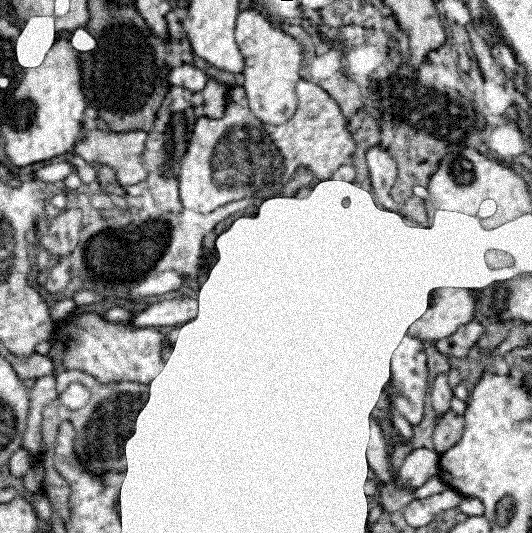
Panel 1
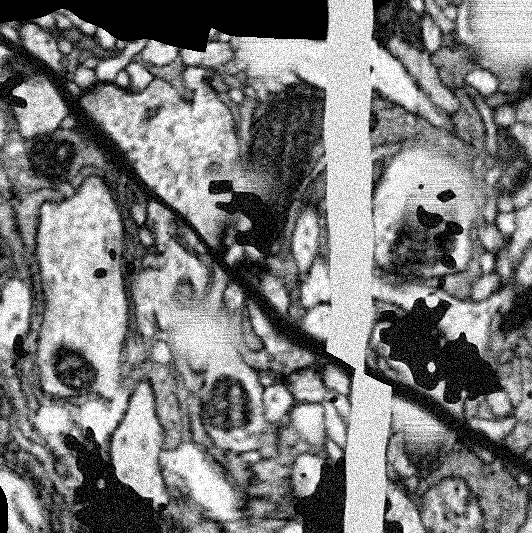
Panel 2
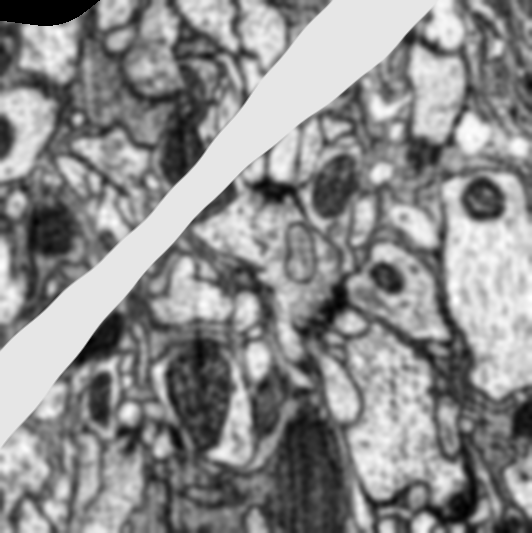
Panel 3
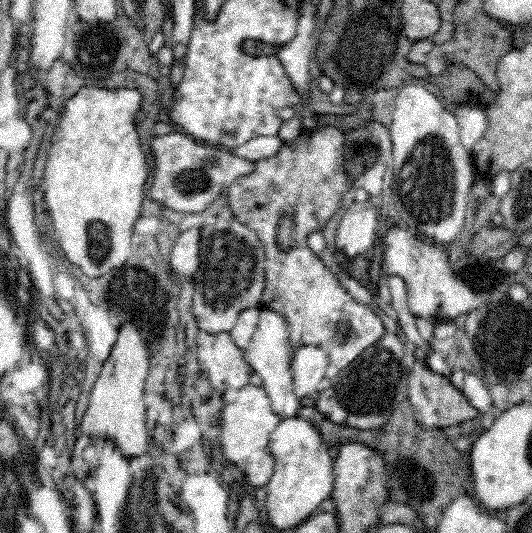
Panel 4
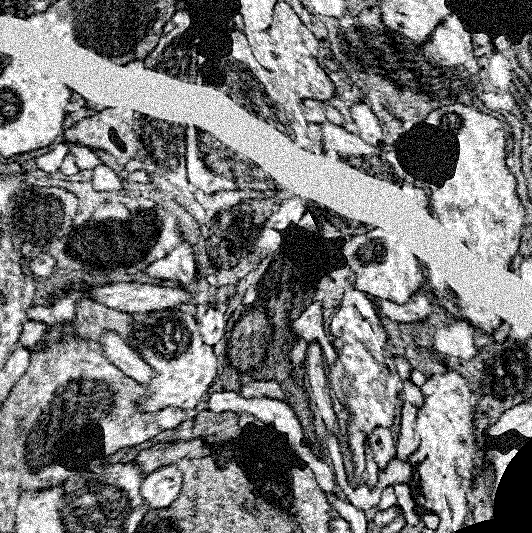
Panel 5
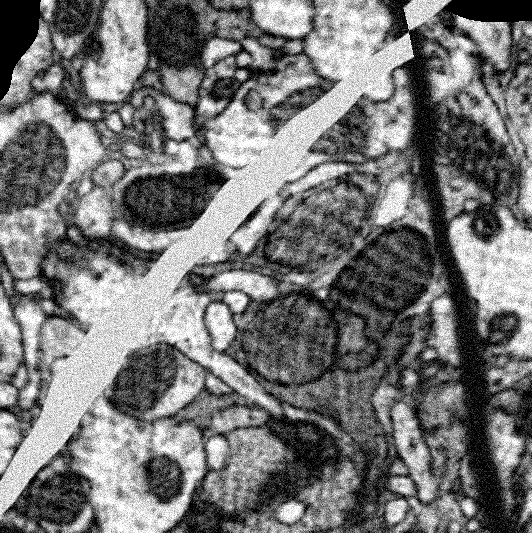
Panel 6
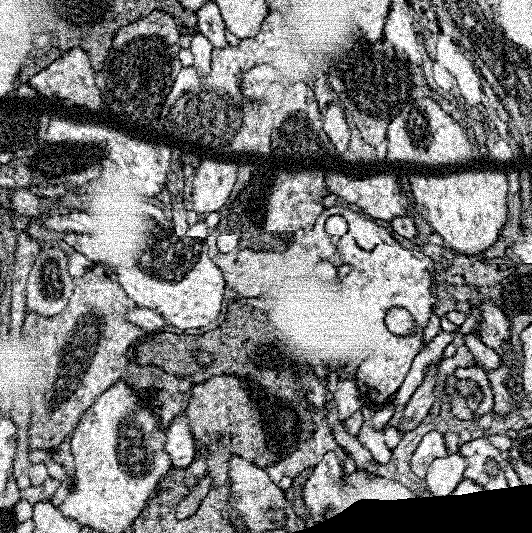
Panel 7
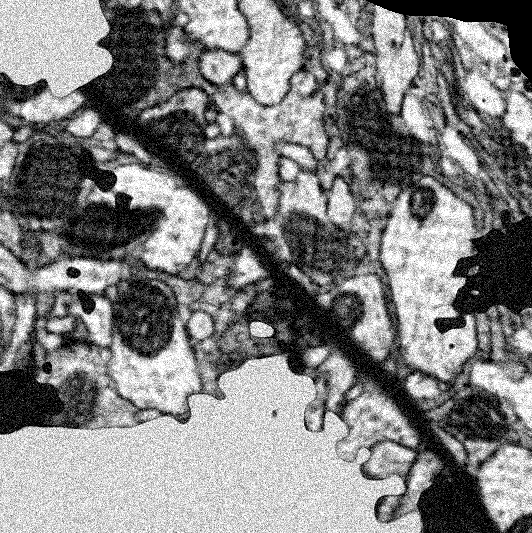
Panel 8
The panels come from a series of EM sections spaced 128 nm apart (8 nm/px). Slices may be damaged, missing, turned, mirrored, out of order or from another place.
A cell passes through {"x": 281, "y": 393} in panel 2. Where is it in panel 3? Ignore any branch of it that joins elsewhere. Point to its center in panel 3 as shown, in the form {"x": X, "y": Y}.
{"x": 310, "y": 146}

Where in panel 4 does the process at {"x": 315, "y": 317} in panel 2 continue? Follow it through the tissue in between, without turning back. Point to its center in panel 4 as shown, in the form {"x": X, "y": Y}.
{"x": 357, "y": 229}

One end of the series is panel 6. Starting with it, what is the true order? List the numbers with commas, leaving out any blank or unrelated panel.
6, 1, 5, 8, 7, 4, 3, 2

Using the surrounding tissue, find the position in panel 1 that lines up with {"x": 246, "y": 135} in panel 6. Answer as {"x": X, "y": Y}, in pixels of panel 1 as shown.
{"x": 199, "y": 169}

